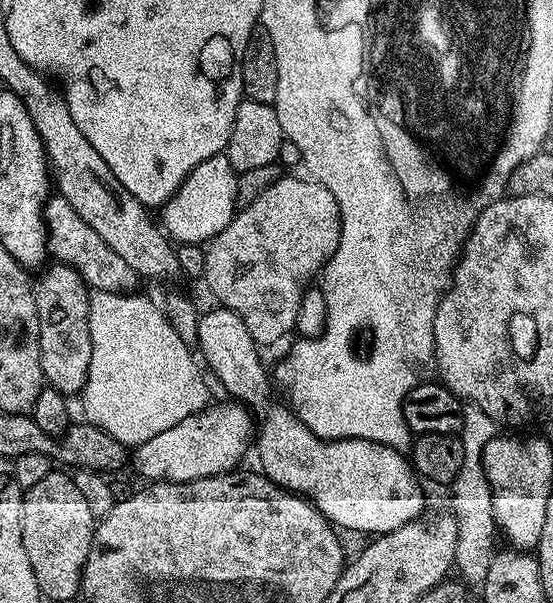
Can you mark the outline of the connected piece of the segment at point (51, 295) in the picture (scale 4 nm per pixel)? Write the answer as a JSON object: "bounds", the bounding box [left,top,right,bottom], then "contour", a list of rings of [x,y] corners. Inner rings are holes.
{"bounds":[33,264,91,399],"contour":[[[50,264],[40,270],[41,282],[36,282],[33,294],[35,307],[39,315],[39,359],[45,376],[44,384],[59,391],[66,399],[79,395],[85,389],[91,367],[91,331],[89,330],[89,295],[90,288],[85,278],[69,265]]]}

